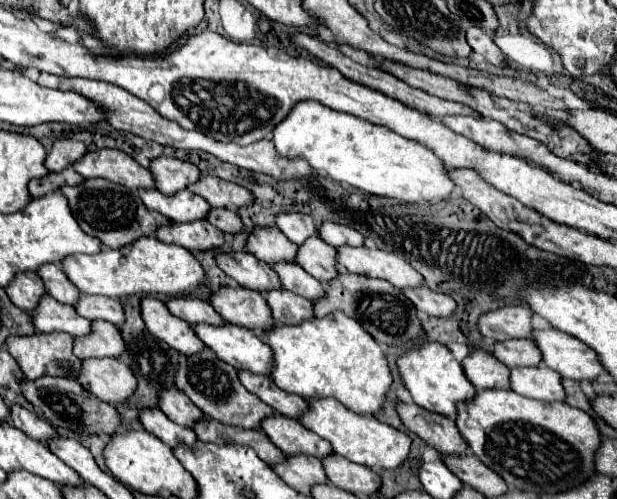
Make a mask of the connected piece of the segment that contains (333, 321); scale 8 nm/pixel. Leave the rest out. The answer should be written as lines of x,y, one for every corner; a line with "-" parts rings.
334,312
326,318
306,320
300,326
276,326
262,340
274,350
272,380
278,388
304,400
334,398
362,416
374,416
384,410
392,386
388,360
378,342
350,316

